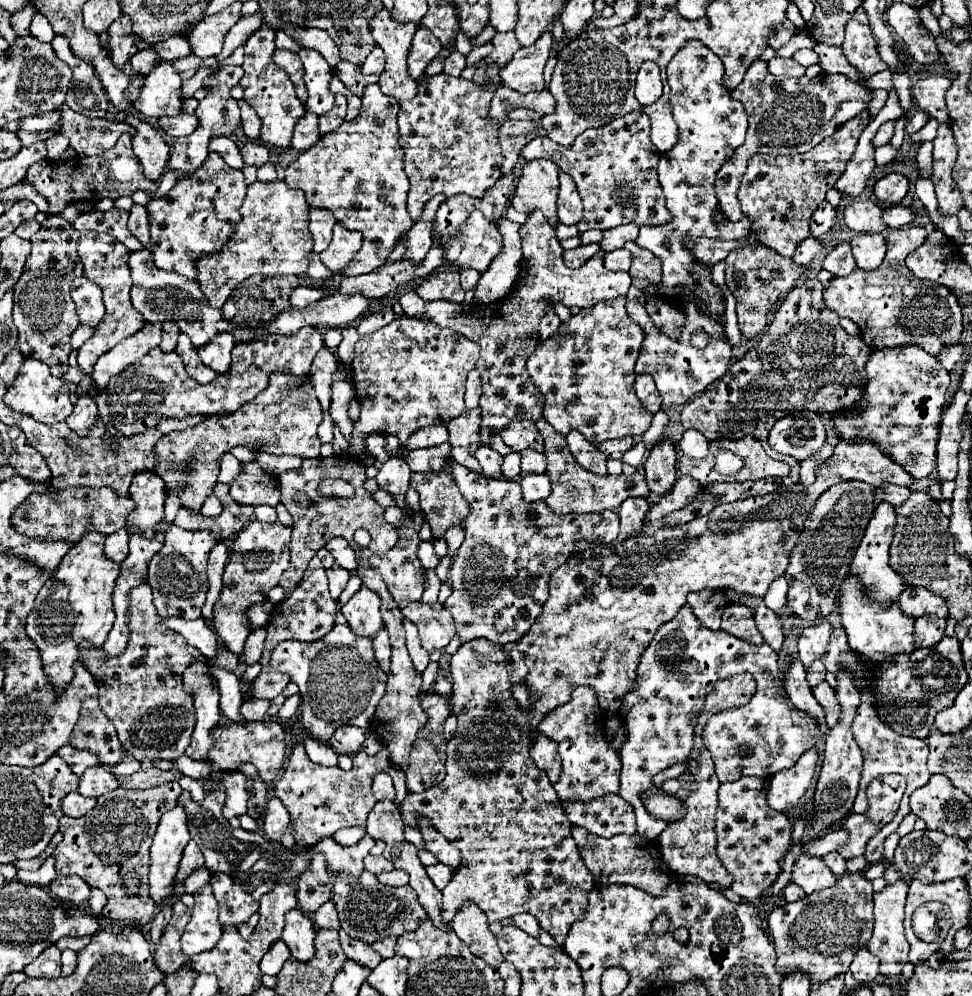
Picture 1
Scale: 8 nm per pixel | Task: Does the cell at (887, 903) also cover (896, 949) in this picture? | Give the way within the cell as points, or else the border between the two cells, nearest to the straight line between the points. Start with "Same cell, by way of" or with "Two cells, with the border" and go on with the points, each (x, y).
Same cell, by way of (893, 927)

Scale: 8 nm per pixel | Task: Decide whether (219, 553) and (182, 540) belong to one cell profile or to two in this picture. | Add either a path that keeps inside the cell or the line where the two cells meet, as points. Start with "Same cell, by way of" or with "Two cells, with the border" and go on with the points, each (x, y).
Two cells, with the border (202, 616), (202, 608), (209, 592), (207, 573), (209, 553), (218, 540)

